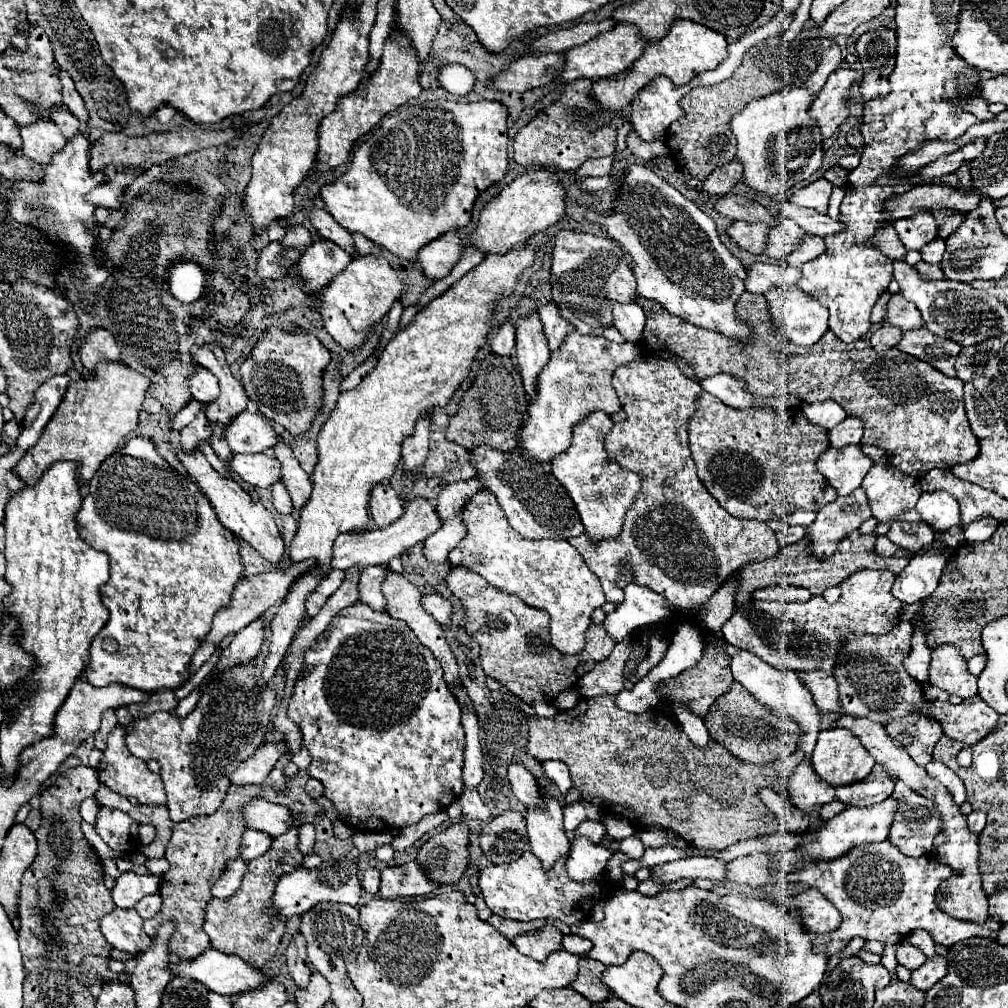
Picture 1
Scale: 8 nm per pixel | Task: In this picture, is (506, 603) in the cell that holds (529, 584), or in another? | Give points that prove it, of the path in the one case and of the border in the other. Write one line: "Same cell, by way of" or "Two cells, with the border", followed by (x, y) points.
Two cells, with the border (452, 567), (468, 568), (482, 576), (489, 584), (521, 598), (530, 607), (548, 612), (550, 616), (551, 644), (562, 654), (569, 655)

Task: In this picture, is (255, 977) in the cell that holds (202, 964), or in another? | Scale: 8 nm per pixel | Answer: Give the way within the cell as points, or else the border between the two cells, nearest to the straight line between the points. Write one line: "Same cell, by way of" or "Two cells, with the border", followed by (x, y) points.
Same cell, by way of (242, 971)

